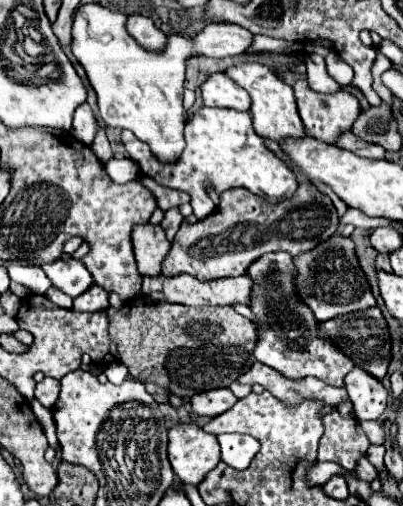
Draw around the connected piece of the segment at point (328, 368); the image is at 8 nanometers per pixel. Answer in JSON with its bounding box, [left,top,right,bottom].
[246,253,354,385]

